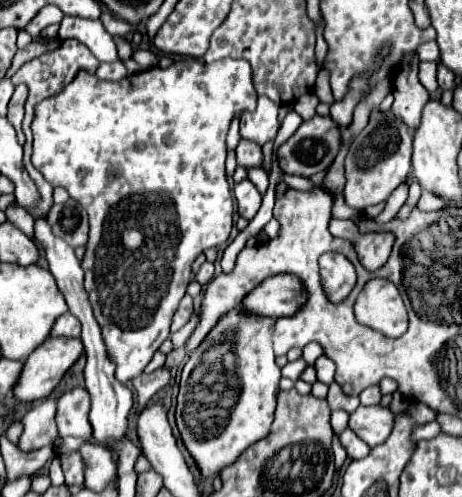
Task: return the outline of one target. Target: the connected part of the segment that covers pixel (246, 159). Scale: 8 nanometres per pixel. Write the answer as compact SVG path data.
M242 138L240 144L236 146L236 156L238 156L238 164L244 168L262 164L262 148L260 148L260 144L256 144L252 140Z

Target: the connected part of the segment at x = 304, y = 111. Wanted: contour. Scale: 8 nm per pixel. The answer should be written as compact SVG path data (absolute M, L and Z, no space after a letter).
M310 92L310 94L300 96L300 98L294 102L294 110L302 116L302 120L308 120L308 118L312 118L312 116L316 114L318 102L320 102L318 96L316 96L314 92Z

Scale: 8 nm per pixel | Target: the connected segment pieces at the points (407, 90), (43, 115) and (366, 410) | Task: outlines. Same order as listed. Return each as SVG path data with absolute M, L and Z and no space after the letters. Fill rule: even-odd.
M418 56L410 58L410 66L402 70L402 78L398 78L398 86L394 86L394 104L392 112L400 118L410 132L416 132L420 126L420 114L426 102L430 100L426 88L418 80Z
M182 58L176 60L168 68L150 68L140 74L132 74L122 78L120 82L106 82L98 80L94 74L80 72L68 86L64 86L62 92L58 92L52 98L42 100L34 110L32 120L32 132L34 132L34 152L32 152L32 164L44 174L44 178L52 186L64 186L68 194L80 202L88 216L90 216L90 238L86 244L86 254L82 260L82 270L86 274L86 292L94 310L94 318L100 324L102 338L108 350L110 362L116 364L116 380L122 384L128 384L132 378L142 374L144 366L152 360L154 352L160 348L160 344L170 336L170 322L172 314L178 308L178 302L186 294L186 286L192 278L190 264L198 258L198 254L204 252L204 248L220 246L228 240L232 230L232 196L230 186L224 172L224 160L226 160L226 134L230 128L230 120L236 114L242 114L246 110L254 110L256 102L256 90L252 86L252 70L246 60L232 60L224 58L214 64L204 64L194 58Z
M358 406L350 414L348 426L368 444L382 444L392 430L392 412L384 406Z

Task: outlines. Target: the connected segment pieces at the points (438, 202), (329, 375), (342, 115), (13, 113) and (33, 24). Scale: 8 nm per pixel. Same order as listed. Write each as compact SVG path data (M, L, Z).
M422 190L422 196L418 200L418 210L422 210L422 212L434 212L434 210L440 210L442 206L444 206L442 198L438 198L438 196Z
M320 356L320 358L316 360L314 368L316 368L316 372L318 372L318 380L320 380L320 382L324 382L324 384L334 382L334 372L336 372L336 366L334 366L334 362L332 362L330 358Z
M348 94L344 100L334 102L330 106L330 118L338 124L338 128L346 128L352 122L352 112L356 104L358 104L358 94Z
M24 84L16 86L14 94L12 94L12 100L8 104L8 122L16 128L16 134L18 134L18 140L24 144L24 132L22 132L22 118L24 118L24 102L26 102L26 96L28 96L28 90Z
M44 6L34 20L30 20L30 24L24 28L32 38L40 36L40 30L44 30L50 24L60 24L64 18L62 10L58 10L58 6Z

